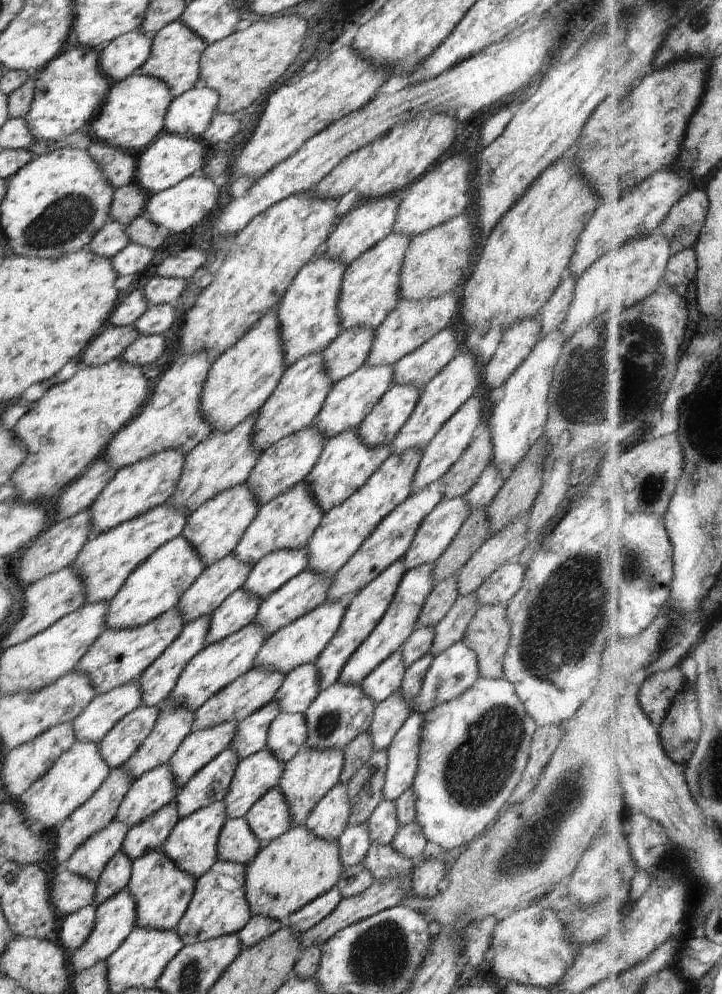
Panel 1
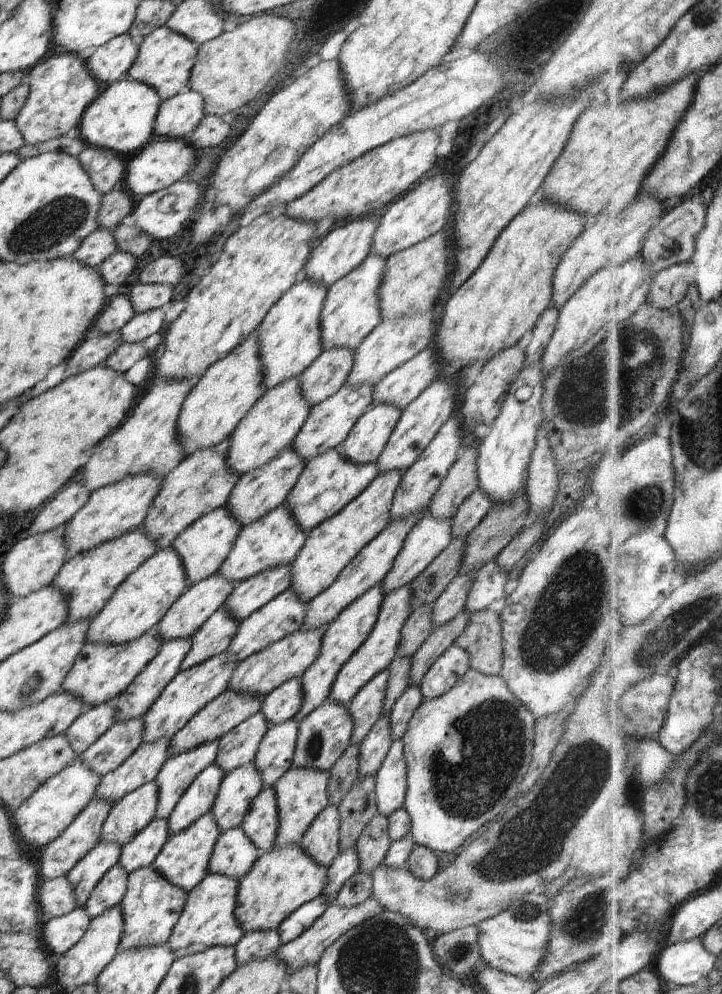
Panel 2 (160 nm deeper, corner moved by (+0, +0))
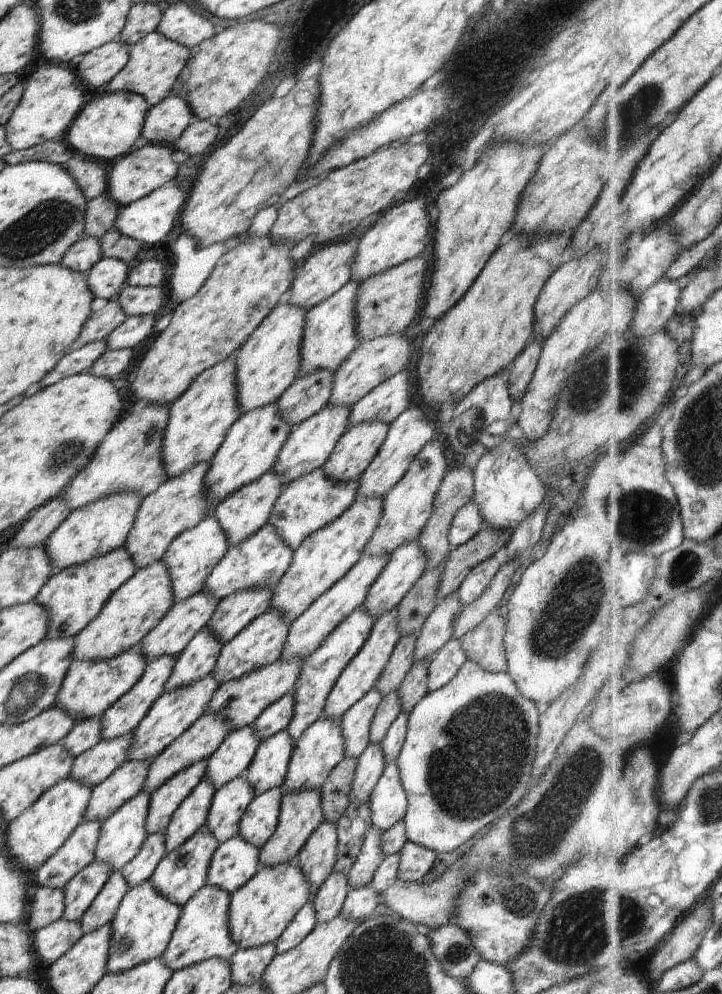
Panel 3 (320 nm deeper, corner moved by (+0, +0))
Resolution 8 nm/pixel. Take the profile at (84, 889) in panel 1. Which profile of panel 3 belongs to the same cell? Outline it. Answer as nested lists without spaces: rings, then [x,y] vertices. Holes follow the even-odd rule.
[[[50,887],[36,888],[28,912],[27,926],[30,933],[33,934],[63,918],[64,897],[63,890]]]

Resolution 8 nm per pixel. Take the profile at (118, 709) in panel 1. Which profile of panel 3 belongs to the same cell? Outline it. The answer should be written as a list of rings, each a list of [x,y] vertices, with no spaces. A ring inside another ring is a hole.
[[[101,716],[78,720],[62,741],[64,748],[76,758],[96,746],[101,738]]]

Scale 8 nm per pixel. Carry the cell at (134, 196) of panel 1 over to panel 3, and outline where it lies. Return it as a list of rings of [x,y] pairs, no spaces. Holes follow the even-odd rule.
[[[108,192],[89,200],[83,220],[85,236],[99,239],[114,228],[119,208],[119,204]]]

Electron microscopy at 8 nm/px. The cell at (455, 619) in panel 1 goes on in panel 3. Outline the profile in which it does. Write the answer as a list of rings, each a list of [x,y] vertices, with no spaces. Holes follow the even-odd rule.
[[[432,657],[416,661],[404,677],[401,687],[397,690],[401,700],[401,712],[410,714],[411,710],[429,693],[427,689],[427,666]]]

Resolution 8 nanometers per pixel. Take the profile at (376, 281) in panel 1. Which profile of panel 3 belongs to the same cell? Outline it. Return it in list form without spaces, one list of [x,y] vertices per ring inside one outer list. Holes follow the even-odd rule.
[[[350,280],[324,302],[306,310],[301,342],[301,361],[296,379],[301,379],[304,375],[316,371],[335,371],[359,344],[355,318],[355,302],[359,284]]]

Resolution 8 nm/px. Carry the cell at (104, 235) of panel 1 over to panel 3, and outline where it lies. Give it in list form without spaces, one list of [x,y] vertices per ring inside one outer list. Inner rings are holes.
[[[84,236],[68,248],[59,264],[71,271],[88,274],[102,257],[99,239]]]

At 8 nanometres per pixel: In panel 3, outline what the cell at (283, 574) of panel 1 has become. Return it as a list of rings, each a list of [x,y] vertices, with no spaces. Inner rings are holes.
[[[264,587],[246,589],[219,600],[207,627],[224,645],[229,643],[255,618],[270,610],[271,590]]]

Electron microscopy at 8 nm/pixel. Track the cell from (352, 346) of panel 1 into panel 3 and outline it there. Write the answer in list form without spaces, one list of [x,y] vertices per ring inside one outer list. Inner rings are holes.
[[[316,371],[296,379],[275,402],[281,419],[293,427],[318,414],[329,404],[334,373]]]

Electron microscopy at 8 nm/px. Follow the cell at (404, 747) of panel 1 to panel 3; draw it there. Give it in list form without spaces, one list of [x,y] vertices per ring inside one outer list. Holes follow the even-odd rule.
[[[396,761],[388,763],[369,800],[373,826],[382,832],[387,831],[398,821],[403,820],[407,804],[398,765]]]

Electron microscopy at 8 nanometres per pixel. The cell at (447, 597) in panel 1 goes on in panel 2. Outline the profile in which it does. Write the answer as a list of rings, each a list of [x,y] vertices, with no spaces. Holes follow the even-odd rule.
[[[427,605],[412,610],[401,630],[401,641],[396,651],[398,657],[410,659],[430,636],[433,631],[431,608],[432,605]]]

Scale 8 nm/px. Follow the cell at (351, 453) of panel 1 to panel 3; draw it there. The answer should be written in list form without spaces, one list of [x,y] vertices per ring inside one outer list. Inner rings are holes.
[[[322,468],[302,475],[282,488],[278,500],[274,503],[268,524],[274,527],[278,536],[295,551],[305,538],[328,526],[340,518],[357,499],[359,480],[338,483],[331,481]]]

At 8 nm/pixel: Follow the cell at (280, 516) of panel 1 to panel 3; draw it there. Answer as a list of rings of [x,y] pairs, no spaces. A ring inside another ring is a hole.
[[[266,524],[246,540],[236,546],[230,546],[224,558],[208,575],[203,590],[219,601],[246,589],[273,589],[286,574],[292,559],[293,550],[278,536],[273,526]]]

